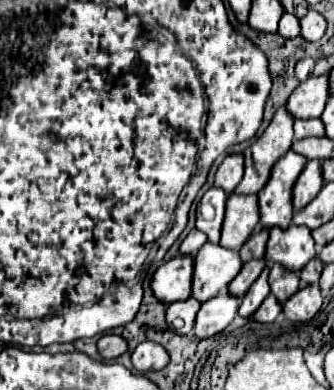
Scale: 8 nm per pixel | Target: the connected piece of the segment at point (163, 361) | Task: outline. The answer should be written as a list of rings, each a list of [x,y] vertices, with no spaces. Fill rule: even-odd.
[[[141,342],[131,354],[131,362],[139,372],[147,370],[163,370],[169,364],[169,352],[161,348],[161,344]]]

